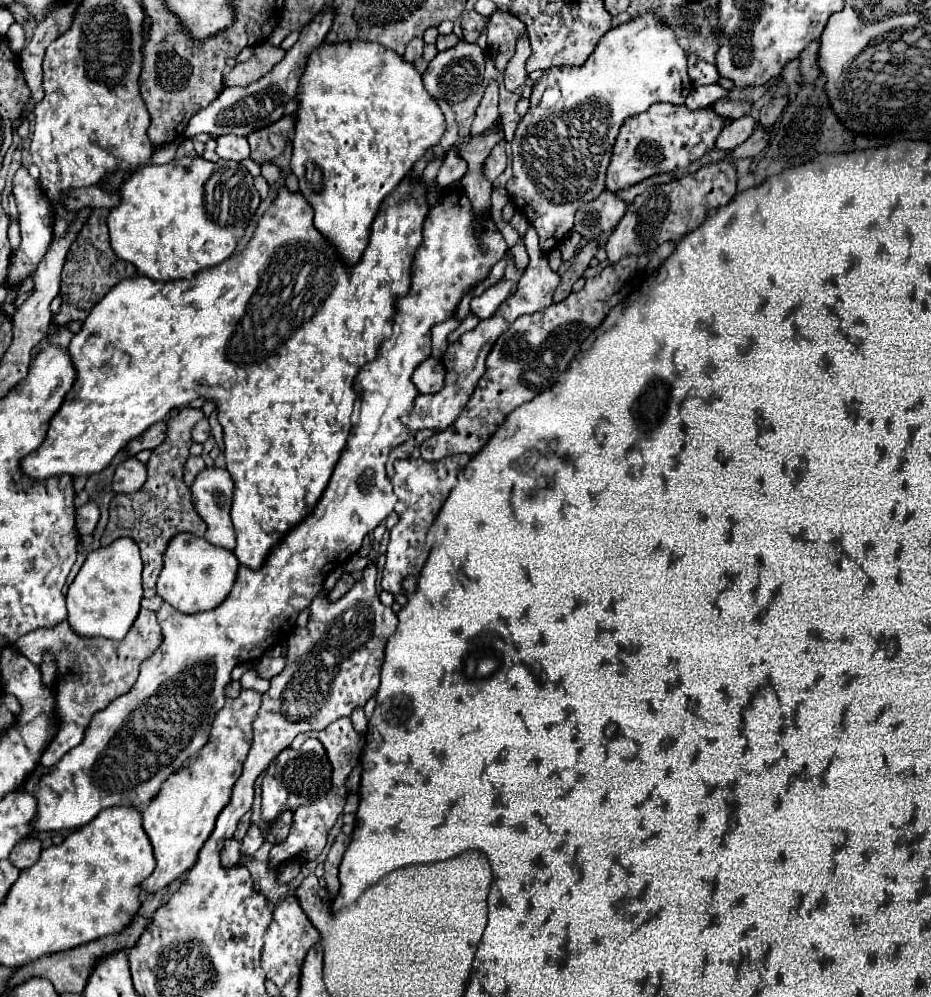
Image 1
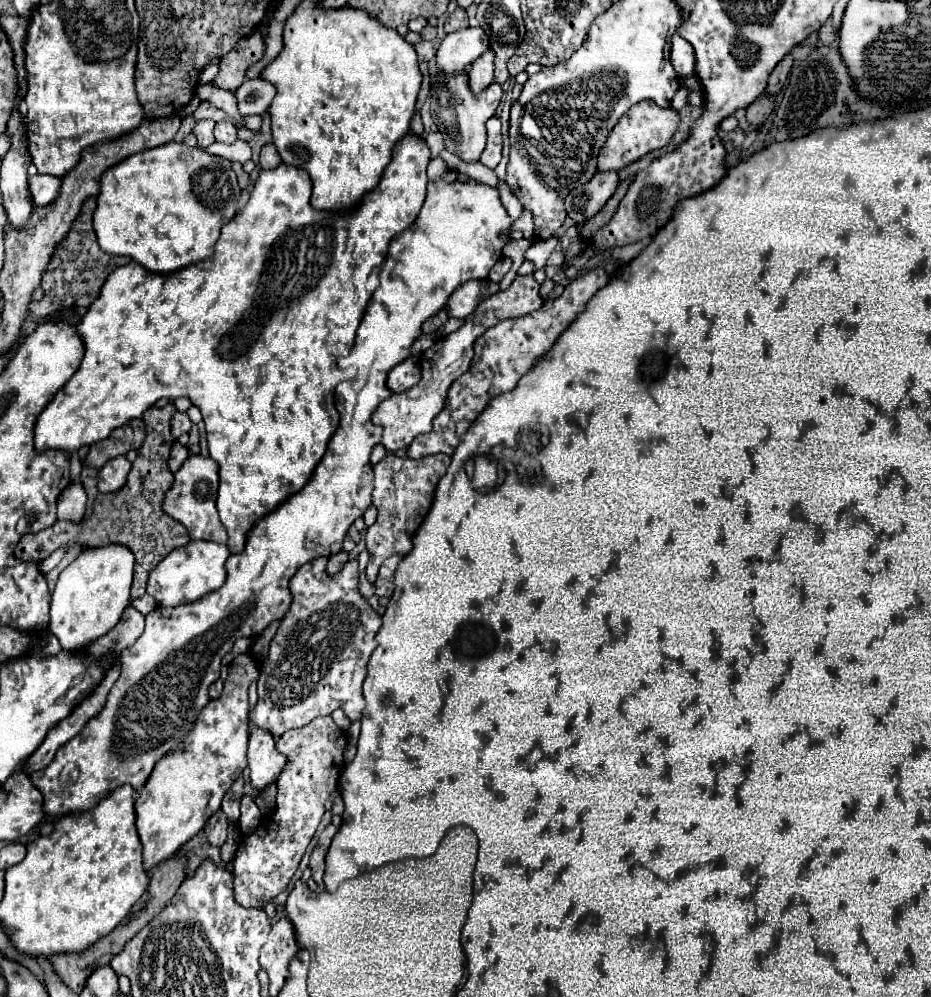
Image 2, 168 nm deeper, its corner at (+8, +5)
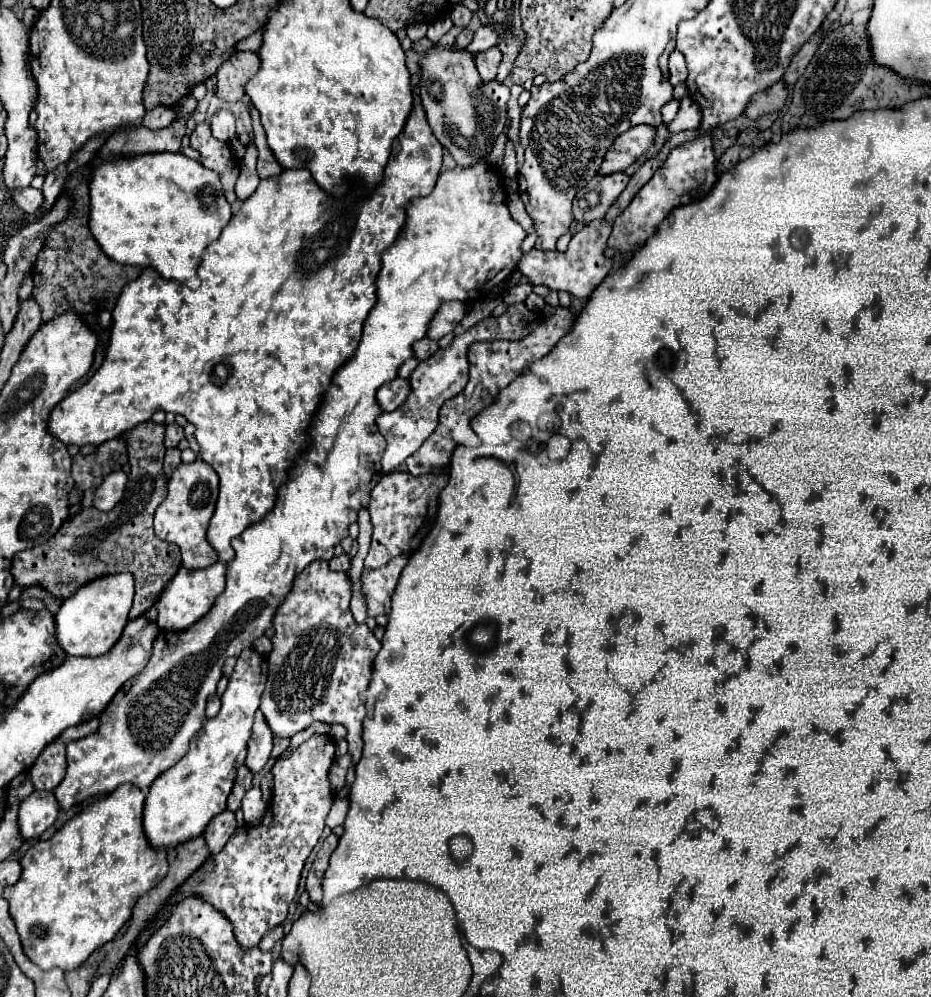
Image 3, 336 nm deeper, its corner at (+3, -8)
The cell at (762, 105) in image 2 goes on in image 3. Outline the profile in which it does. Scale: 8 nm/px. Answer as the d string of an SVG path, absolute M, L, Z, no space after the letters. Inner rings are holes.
M776 81L776 85L770 85L768 89L764 89L764 93L756 93L756 97L752 97L752 101L748 103L746 115L750 119L758 119L764 113L772 113L772 111L780 111L782 105L786 103L788 91L784 81Z

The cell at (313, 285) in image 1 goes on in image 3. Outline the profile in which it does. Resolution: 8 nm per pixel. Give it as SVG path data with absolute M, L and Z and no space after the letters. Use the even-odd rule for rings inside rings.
M416 105L410 111L410 117L408 117L402 133L394 139L392 155L390 155L388 165L384 169L384 177L374 189L364 189L362 185L354 183L342 197L334 197L316 185L316 181L312 179L308 169L284 169L276 177L260 179L260 185L254 191L254 195L242 203L238 213L232 215L228 225L222 229L222 235L212 245L208 245L208 249L204 249L200 269L196 271L200 281L202 281L198 289L190 289L186 283L180 283L180 281L164 281L164 277L160 277L154 269L144 269L138 279L134 279L132 283L128 283L124 287L124 291L118 299L118 305L114 309L114 325L110 329L110 341L108 341L108 349L106 349L106 357L104 357L102 367L94 373L94 377L86 385L82 385L74 393L70 393L66 399L62 399L54 407L54 411L50 415L50 425L48 425L50 433L54 437L58 437L64 445L72 445L72 443L78 447L88 445L88 443L100 445L108 439L118 437L122 431L132 429L142 421L148 421L152 417L152 413L158 409L184 415L188 419L188 423L198 427L200 457L206 463L210 463L220 477L220 495L216 501L216 511L214 511L212 521L208 525L206 539L216 549L220 561L230 561L234 557L234 549L232 549L230 541L234 537L238 537L248 525L260 521L264 517L264 513L268 513L272 509L272 505L276 501L278 487L288 479L288 467L294 463L296 455L300 455L306 449L308 427L310 427L312 415L316 413L324 391L330 387L330 381L332 381L332 375L336 373L336 369L340 365L344 365L354 355L354 351L360 343L362 323L368 317L368 311L376 303L376 275L380 271L382 251L388 245L392 245L392 241L396 241L396 237L404 225L406 205L410 203L410 199L424 197L434 189L440 167L442 167L442 155L444 155L444 147L434 137L432 129L426 121L424 109L420 105Z

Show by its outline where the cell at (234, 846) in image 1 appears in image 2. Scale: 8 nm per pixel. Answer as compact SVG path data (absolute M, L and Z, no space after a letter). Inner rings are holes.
M215 812L205 826L205 834L207 834L209 844L221 848L227 840L227 826L229 826L227 816L223 816L223 812Z

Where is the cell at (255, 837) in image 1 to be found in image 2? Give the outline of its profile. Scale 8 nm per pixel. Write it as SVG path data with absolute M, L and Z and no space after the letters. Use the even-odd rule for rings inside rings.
M243 796L241 800L241 818L239 818L239 830L243 836L251 836L251 832L259 826L261 820L261 812L257 808L257 804L253 802L253 798Z

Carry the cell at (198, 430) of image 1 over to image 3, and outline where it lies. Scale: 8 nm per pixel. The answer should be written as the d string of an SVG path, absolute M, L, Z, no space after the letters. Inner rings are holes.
M176 423L166 425L166 437L164 437L166 447L176 447L182 437L184 437L184 431L182 431L180 425L176 425Z

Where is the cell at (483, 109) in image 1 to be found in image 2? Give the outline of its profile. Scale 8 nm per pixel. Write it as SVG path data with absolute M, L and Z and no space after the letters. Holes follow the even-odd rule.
M493 50L481 54L469 70L469 88L473 94L483 92L493 82Z

